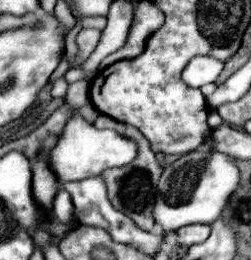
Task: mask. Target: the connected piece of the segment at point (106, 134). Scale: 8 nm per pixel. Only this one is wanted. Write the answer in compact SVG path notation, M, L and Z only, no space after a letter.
M77 81L69 85L69 91L65 95L65 105L71 109L71 119L63 127L55 147L47 153L49 169L57 175L57 181L67 183L67 181L81 181L93 175L103 173L109 167L121 167L127 165L127 161L133 161L133 155L137 155L137 145L115 131L99 131L95 125L85 121L77 111L89 103L89 83L87 81Z

